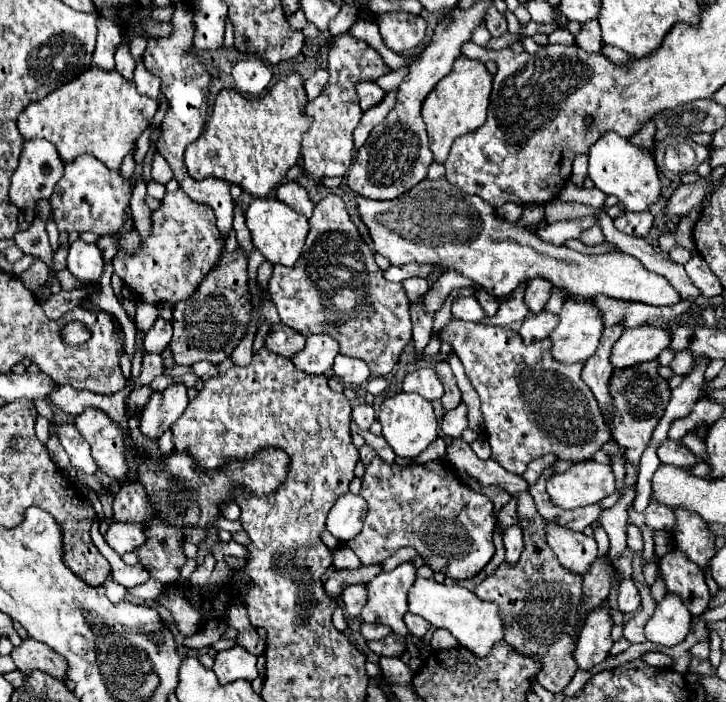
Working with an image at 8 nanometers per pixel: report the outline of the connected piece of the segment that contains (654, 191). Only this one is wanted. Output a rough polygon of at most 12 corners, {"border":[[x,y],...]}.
{"border":[[606,132],[590,146],[588,176],[626,210],[656,202],[650,150]]}

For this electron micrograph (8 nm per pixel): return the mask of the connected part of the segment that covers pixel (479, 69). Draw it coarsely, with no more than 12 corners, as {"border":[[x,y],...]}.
{"border":[[458,56],[422,104],[430,150],[486,122],[492,74]]}

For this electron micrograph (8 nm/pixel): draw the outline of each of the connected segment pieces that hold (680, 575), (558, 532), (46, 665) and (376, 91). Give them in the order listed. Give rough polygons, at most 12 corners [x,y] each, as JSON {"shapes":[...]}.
{"shapes":[[[682,550],[658,560],[666,588],[698,618],[710,602],[704,570]],[[544,520],[546,542],[560,564],[586,574],[596,540]],[[38,640],[10,656],[20,672],[42,670],[64,680],[66,660]],[[364,80],[356,92],[364,110],[382,100],[384,90],[376,82]]]}

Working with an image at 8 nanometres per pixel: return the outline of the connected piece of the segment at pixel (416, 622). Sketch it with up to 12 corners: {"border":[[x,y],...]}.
{"border":[[406,614],[404,622],[412,636],[424,636],[430,622],[416,614]]}

